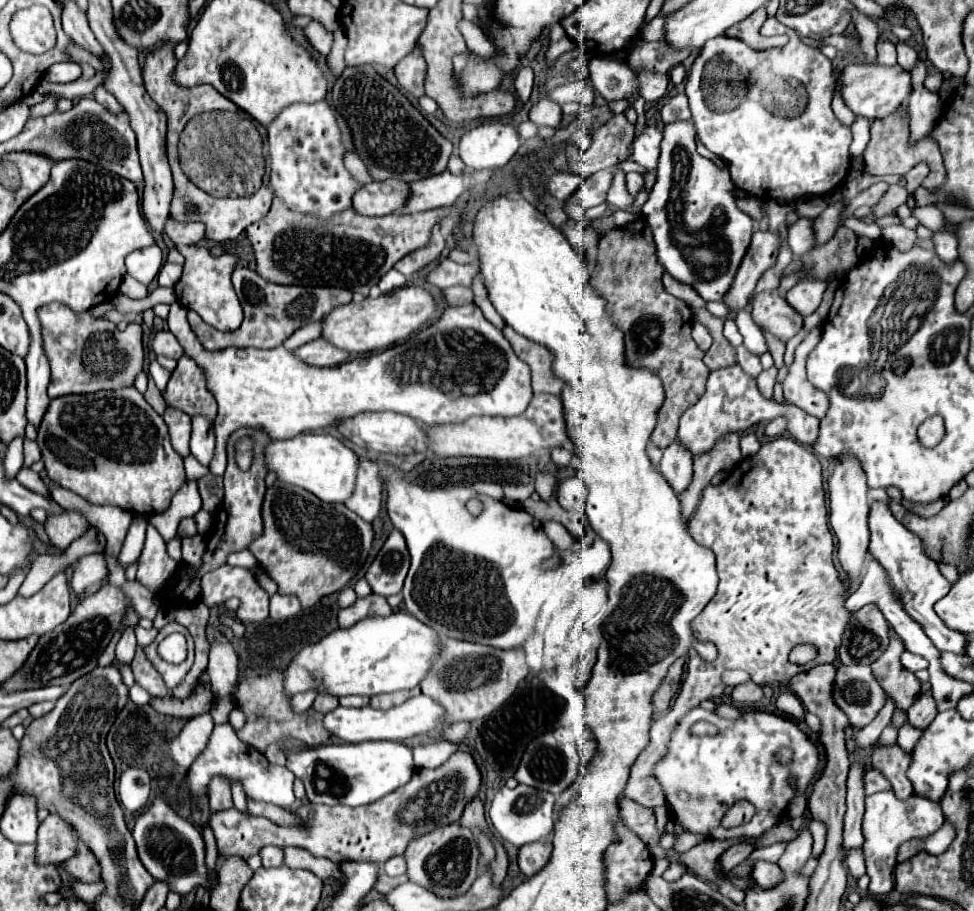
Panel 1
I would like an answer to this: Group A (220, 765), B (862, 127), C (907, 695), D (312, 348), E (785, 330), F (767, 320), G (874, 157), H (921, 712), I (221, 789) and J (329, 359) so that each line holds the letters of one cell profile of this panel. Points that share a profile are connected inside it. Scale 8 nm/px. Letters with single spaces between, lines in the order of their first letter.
A
B
C
D J
E F
G
H
I

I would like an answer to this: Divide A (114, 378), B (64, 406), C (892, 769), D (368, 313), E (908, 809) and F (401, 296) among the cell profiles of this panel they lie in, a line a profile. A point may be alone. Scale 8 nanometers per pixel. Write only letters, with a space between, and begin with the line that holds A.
A
B
C
D F
E

